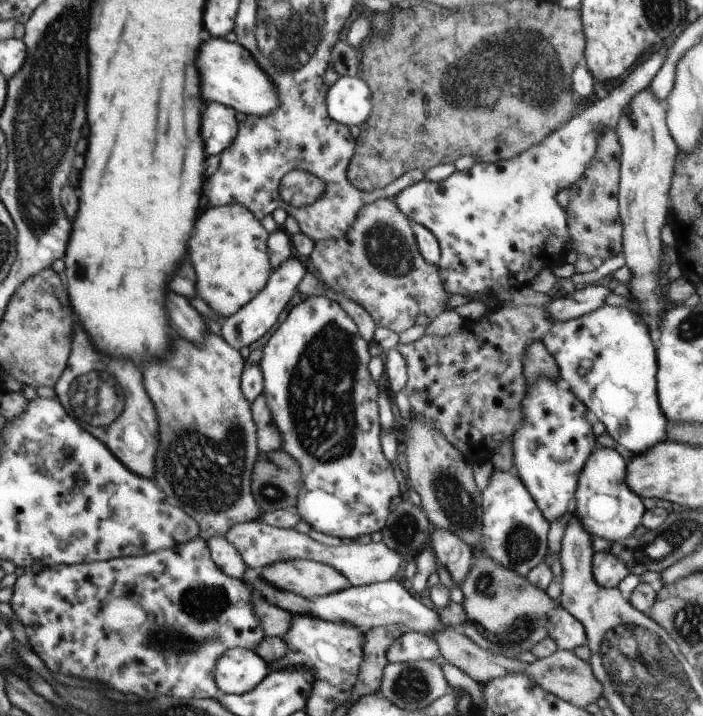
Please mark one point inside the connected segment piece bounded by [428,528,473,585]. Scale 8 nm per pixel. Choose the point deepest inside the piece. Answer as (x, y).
(455, 555)

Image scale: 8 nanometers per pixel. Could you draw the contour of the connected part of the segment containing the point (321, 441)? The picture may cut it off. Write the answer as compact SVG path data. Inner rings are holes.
M310 296L289 310L288 316L278 329L272 334L267 344L262 349L262 360L259 362L260 370L263 374L263 394L268 400L268 408L272 412L273 423L280 430L282 436L281 450L292 456L300 464L302 472L302 482L304 486L298 492L298 504L295 510L300 514L304 522L308 522L311 528L318 532L323 532L330 536L341 538L342 541L357 539L359 536L381 532L386 526L388 514L390 514L390 504L395 496L400 492L400 486L394 474L393 465L384 457L382 446L380 445L381 422L379 415L378 383L370 376L368 363L371 356L369 353L369 343L367 343L359 333L358 327L352 317L340 307L338 302L330 300L326 296Z

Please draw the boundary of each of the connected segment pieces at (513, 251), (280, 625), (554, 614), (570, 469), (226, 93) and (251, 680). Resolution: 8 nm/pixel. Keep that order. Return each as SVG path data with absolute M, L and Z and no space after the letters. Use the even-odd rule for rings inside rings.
M660 49L650 54L614 90L608 92L606 98L586 106L581 114L574 115L540 144L498 164L475 163L472 168L454 171L446 180L440 182L421 180L404 188L393 198L394 204L411 221L422 224L435 234L441 252L437 266L440 280L448 295L460 294L466 298L480 298L482 292L498 292L530 285L534 276L545 268L552 269L566 263L566 244L569 239L567 216L556 201L556 196L560 190L570 188L582 178L596 154L598 136L606 128L616 130L624 108L630 106L630 101L636 94L649 88L652 78L662 68L666 51Z
M253 589L252 592L252 606L254 606L254 613L256 618L260 620L264 634L266 637L281 637L288 632L290 624L292 624L292 615L278 606L270 604L264 600L264 596L256 593Z
M562 604L550 612L548 620L549 637L556 642L558 649L573 651L579 646L587 646L584 626Z
M540 376L540 378L536 378L536 382L534 382L534 384L532 384L532 388L528 390L528 394L525 394L524 392L522 399L522 414L524 414L524 424L520 424L520 428L514 432L511 438L512 452L514 452L512 454L512 464L514 465L514 468L516 468L516 474L518 478L520 478L520 480L522 480L522 484L528 488L528 492L530 492L532 498L536 501L540 512L542 512L544 518L546 518L546 520L548 520L550 523L557 518L560 518L565 512L569 512L572 509L580 472L582 472L584 464L586 464L586 459L588 456L590 456L590 452L592 452L594 447L598 445L597 436L594 435L594 432L592 431L592 425L590 425L590 420L588 420L588 412L589 410L586 408L585 403L580 402L580 400L578 400L578 398L576 398L576 396L570 392L570 389L565 386L561 378L557 381L550 380L550 378L546 378L546 376Z
M206 35L204 52L200 52L200 72L204 72L204 104L218 102L231 107L235 112L250 116L272 114L280 100L274 82L260 68L251 52L240 43Z
M232 648L216 662L214 680L226 694L246 694L264 680L269 673L268 667L256 651Z

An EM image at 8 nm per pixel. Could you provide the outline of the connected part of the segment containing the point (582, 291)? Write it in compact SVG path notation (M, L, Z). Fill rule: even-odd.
M595 283L581 286L572 293L552 300L548 305L548 314L556 322L575 319L605 306L606 298L613 293L612 291L612 287L606 288L606 285L596 285Z

